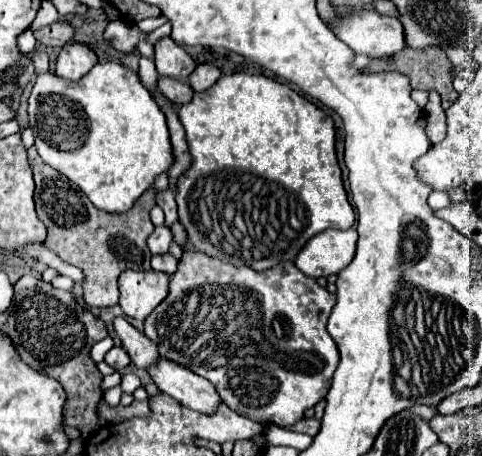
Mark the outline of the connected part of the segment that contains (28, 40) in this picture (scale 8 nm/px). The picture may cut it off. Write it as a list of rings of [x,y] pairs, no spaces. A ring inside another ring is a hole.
[[[27,29],[25,33],[21,33],[19,39],[17,39],[17,47],[19,47],[21,53],[29,53],[29,51],[33,51],[35,45],[37,45],[37,41],[35,41],[35,37],[33,37],[33,31],[29,31],[29,29]]]

